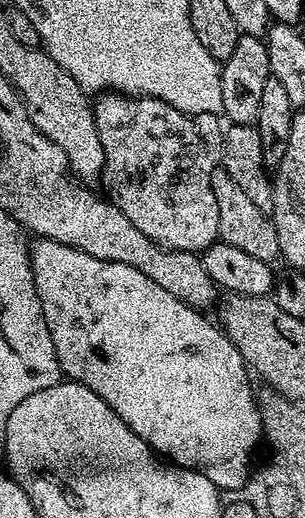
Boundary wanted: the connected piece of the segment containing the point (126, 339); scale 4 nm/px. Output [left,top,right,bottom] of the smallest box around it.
[29,238,265,490]

